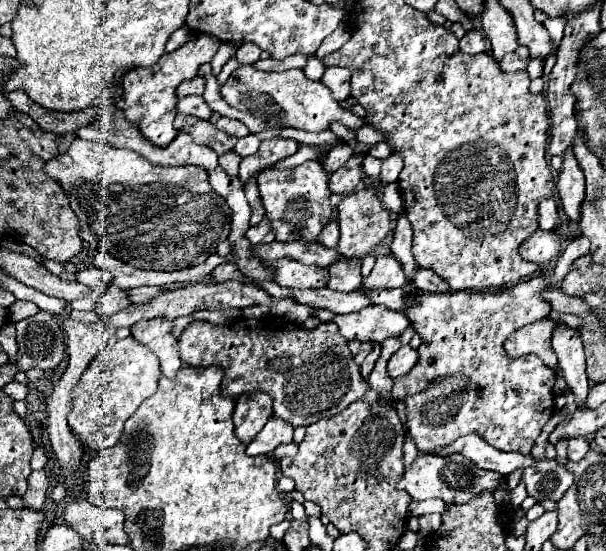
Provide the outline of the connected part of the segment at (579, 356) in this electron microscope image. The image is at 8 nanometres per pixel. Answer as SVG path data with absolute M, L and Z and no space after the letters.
M574 328L554 330L552 348L558 356L558 366L576 396L576 406L582 408L588 396L588 376L584 372L584 348L580 344L580 336L576 336Z

